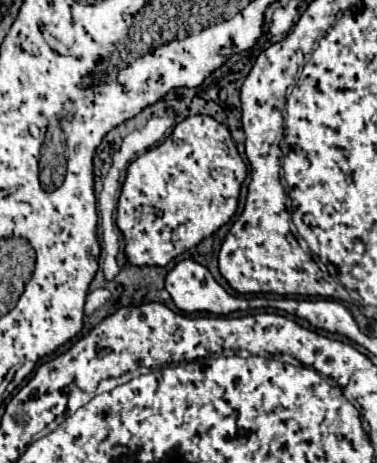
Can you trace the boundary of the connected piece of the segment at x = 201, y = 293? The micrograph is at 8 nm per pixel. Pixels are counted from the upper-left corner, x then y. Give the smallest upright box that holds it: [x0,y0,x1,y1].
[165,259,261,315]

